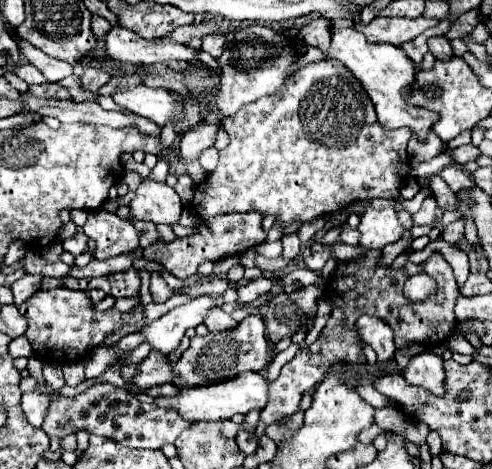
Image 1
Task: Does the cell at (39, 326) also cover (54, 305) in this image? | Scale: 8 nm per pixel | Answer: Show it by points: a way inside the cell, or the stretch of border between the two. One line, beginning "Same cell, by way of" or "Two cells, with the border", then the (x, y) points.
Same cell, by way of (47, 317)

